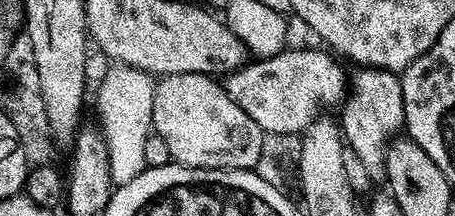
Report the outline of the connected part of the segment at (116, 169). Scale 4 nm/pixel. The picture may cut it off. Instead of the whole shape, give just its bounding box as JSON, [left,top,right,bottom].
[98,65,156,187]

